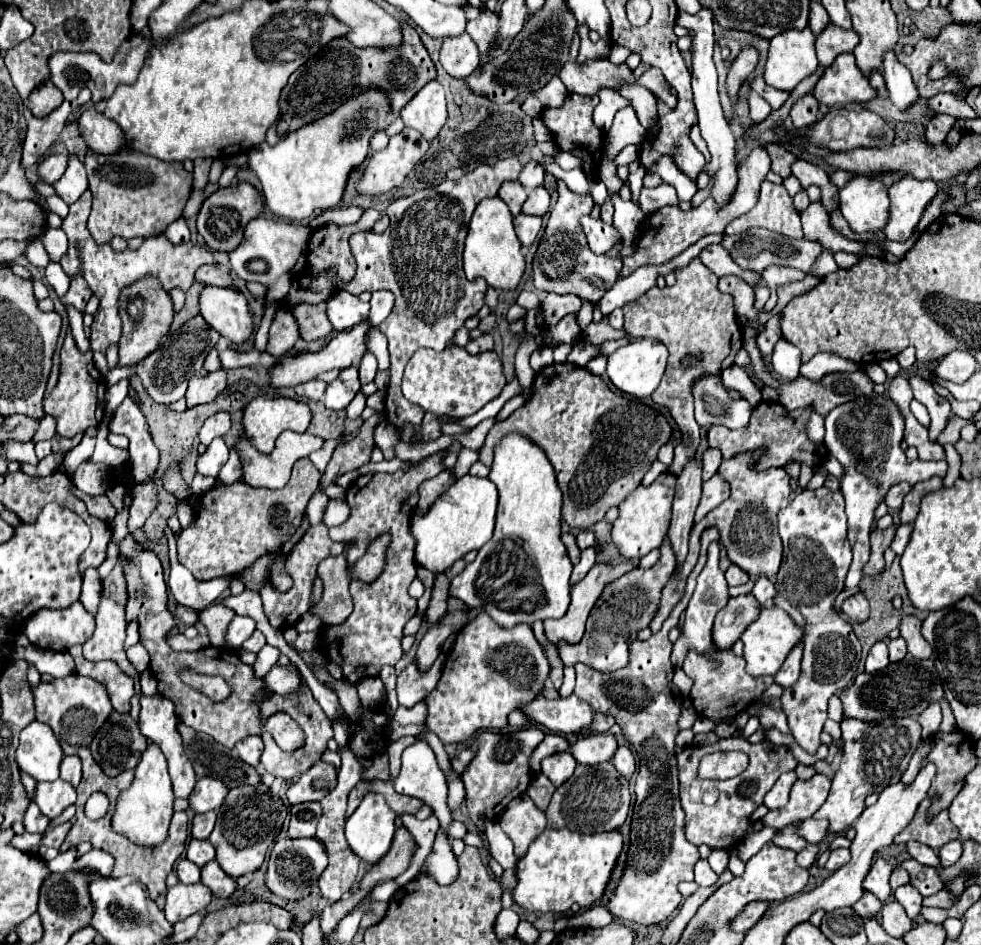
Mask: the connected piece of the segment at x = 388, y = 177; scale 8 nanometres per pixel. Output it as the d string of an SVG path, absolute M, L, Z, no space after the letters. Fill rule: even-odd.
M405 127L399 135L389 139L387 149L373 153L363 179L357 183L357 191L379 195L401 185L405 175L409 175L413 165L425 155L427 149L427 139Z

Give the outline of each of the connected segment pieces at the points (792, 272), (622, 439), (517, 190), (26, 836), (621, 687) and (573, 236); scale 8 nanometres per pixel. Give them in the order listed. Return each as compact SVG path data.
M769 267L763 273L763 279L765 279L770 291L770 297L765 303L765 307L775 307L775 303L777 303L777 287L781 287L785 283L791 283L793 277L801 277L803 279L805 273L799 271L799 269L793 269L793 267Z
M571 363L549 365L537 373L531 399L525 401L525 405L519 407L515 413L511 413L503 423L493 425L485 445L479 449L479 461L491 467L493 445L499 443L499 437L511 431L527 435L547 453L557 475L557 485L563 493L561 517L569 527L577 527L577 529L593 527L597 521L605 517L607 509L617 507L637 485L641 485L645 471L657 459L657 451L671 437L671 425L661 413L657 413L655 409L643 403L629 401L621 395L615 395L613 391L607 389L601 377L589 373L583 367L575 367Z
M507 181L507 183L503 183L497 195L499 195L499 199L503 199L507 203L507 207L509 207L509 211L513 215L521 213L521 205L527 199L527 191L523 189L523 185L519 181Z
M19 833L19 835L15 835L13 839L11 839L11 843L9 845L13 845L13 847L17 847L17 849L29 849L29 847L39 847L39 839L41 839L43 835L31 835L31 833Z
M689 575L685 593L673 607L669 619L663 623L663 629L647 641L631 641L627 667L615 673L599 673L583 667L583 663L575 665L575 695L587 701L593 711L615 717L615 723L621 725L625 739L633 745L637 757L641 757L635 779L635 807L627 867L615 895L609 901L609 911L613 915L641 925L661 923L679 907L683 897L677 891L677 885L693 879L691 867L699 859L697 847L685 839L685 819L679 805L675 737L681 731L677 727L681 717L681 697L673 685L673 665L669 661L673 645L667 639L669 629L677 625L681 611L687 607L693 587L695 577Z
M561 179L557 181L557 191L559 191L559 199L549 213L545 233L539 241L539 247L533 259L533 283L539 291L555 291L563 295L573 293L573 295L579 295L583 301L597 303L597 297L603 297L603 293L617 283L623 263L619 257L595 255L587 247L587 239L579 225L579 219L591 213L595 205L593 197L589 193L579 195L569 191Z

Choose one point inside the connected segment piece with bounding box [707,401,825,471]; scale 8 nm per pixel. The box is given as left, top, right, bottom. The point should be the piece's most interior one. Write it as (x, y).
(781, 434)

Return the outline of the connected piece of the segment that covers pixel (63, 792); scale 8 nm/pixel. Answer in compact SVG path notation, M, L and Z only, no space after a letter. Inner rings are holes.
M63 779L51 781L51 783L37 783L35 791L35 803L41 809L43 815L47 815L51 821L57 819L65 807L75 803L75 787L69 783L63 783Z

